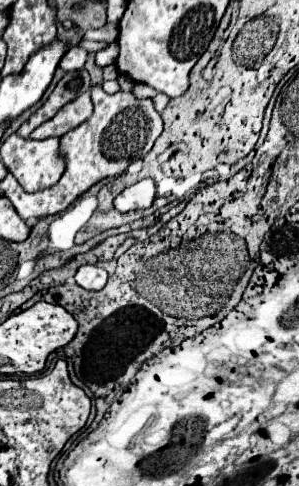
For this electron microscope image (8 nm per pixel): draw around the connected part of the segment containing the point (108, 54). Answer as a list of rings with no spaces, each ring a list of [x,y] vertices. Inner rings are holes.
[[[113,41],[113,43],[109,43],[105,49],[97,51],[97,55],[95,55],[95,59],[97,59],[97,65],[99,65],[99,67],[105,67],[105,65],[111,65],[111,63],[115,63],[115,61],[117,61],[117,51],[119,51],[119,47],[117,47],[117,41]]]

